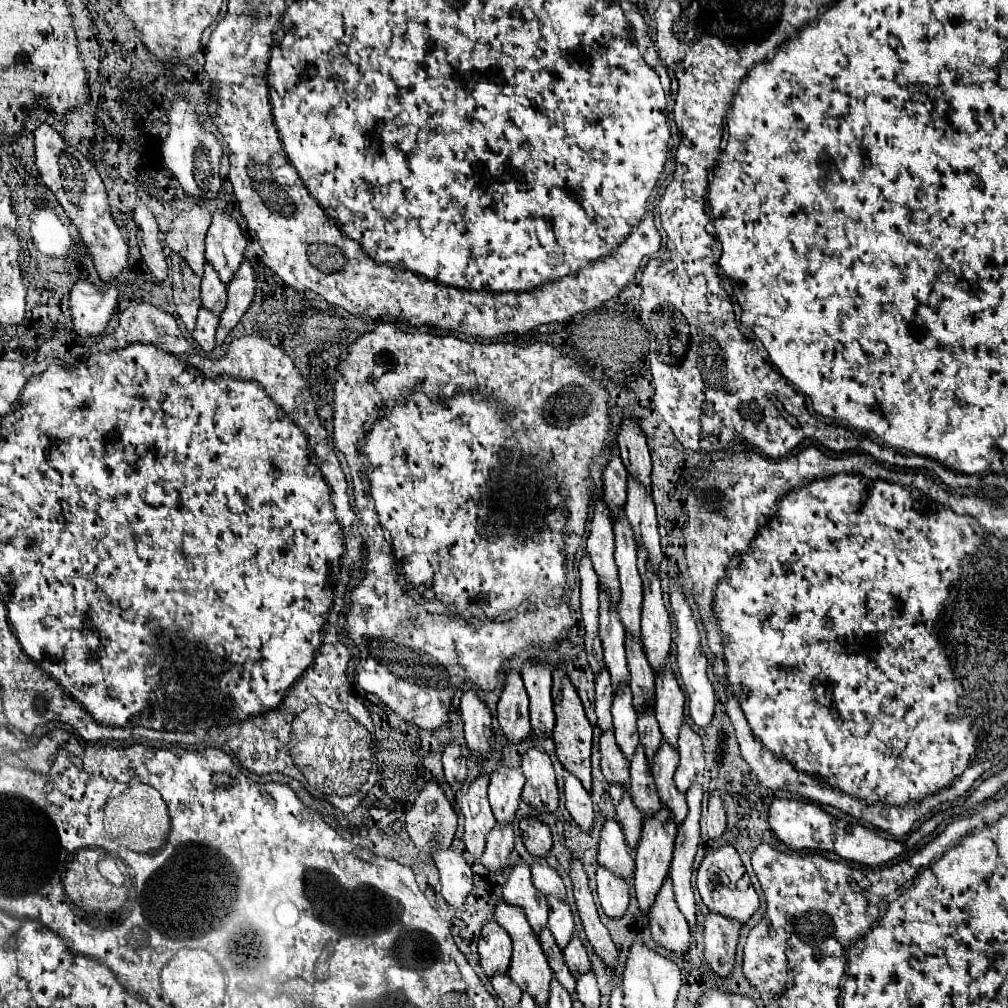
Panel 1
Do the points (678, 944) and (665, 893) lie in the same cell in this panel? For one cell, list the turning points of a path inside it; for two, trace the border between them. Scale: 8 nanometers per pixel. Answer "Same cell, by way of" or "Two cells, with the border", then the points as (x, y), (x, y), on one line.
Same cell, by way of (676, 939)

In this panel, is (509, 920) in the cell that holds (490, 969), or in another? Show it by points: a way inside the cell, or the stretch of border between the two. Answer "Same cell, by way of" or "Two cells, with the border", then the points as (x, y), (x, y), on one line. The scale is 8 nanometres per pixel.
Two cells, with the border (493, 919), (508, 932), (512, 939), (513, 952), (507, 973)

